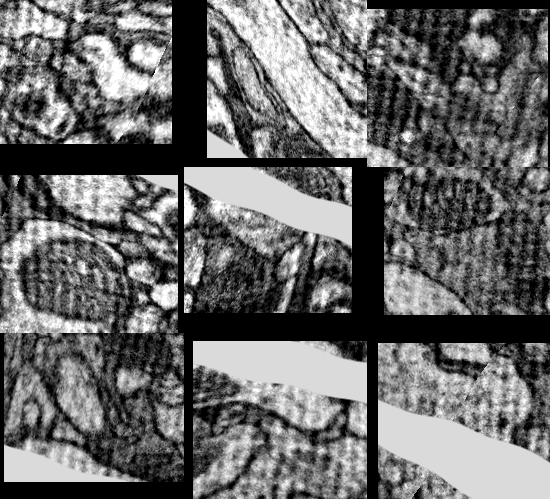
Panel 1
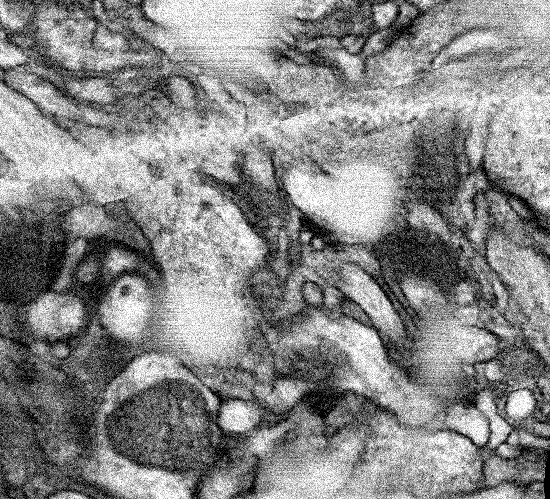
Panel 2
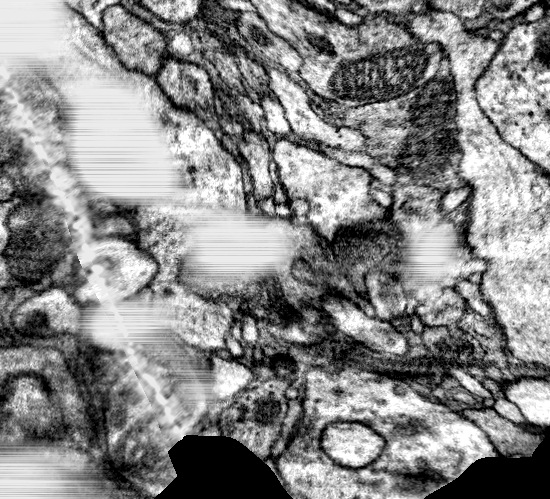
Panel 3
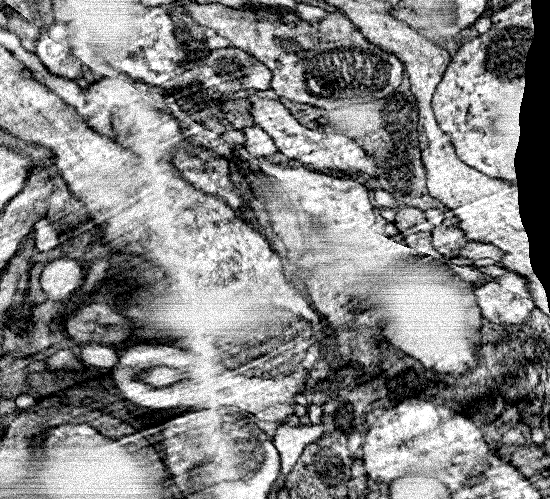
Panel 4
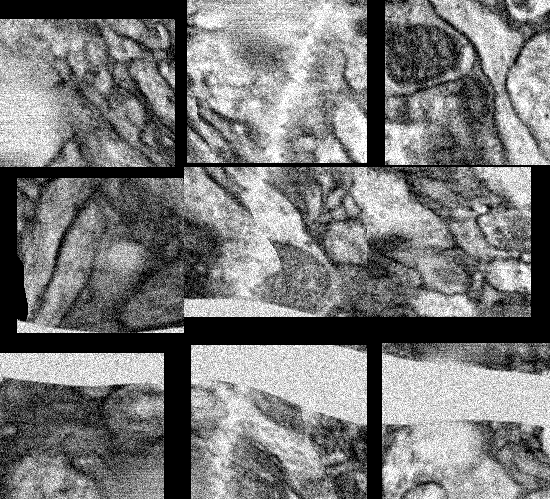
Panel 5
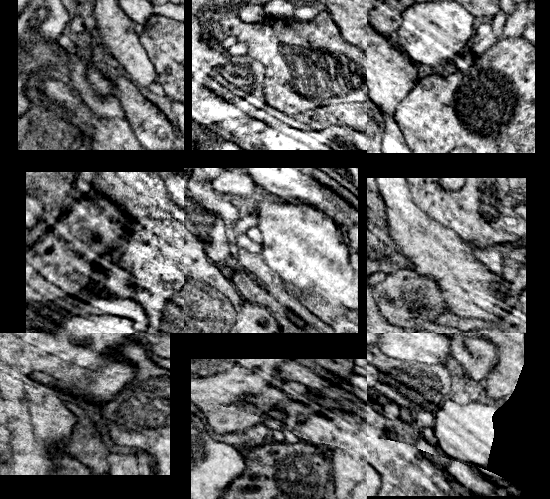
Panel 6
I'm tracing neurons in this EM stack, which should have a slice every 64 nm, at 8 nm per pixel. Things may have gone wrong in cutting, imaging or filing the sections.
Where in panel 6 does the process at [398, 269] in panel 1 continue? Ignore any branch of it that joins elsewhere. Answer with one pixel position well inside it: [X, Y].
[302, 247]

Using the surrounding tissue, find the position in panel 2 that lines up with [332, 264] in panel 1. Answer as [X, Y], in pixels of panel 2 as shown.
[122, 237]

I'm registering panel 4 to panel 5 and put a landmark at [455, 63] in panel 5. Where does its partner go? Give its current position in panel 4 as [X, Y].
[382, 82]

